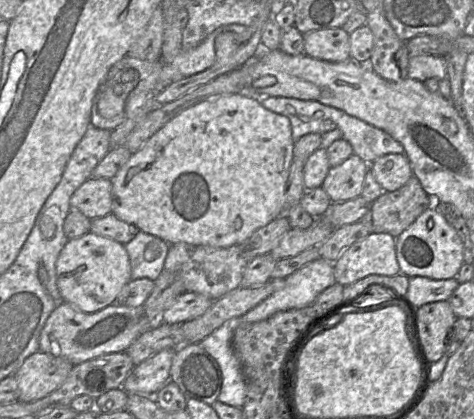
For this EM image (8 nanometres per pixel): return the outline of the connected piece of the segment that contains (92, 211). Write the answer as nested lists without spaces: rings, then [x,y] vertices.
[[[89,178],[71,196],[71,208],[80,210],[90,219],[99,218],[112,213],[112,182],[107,178]]]

